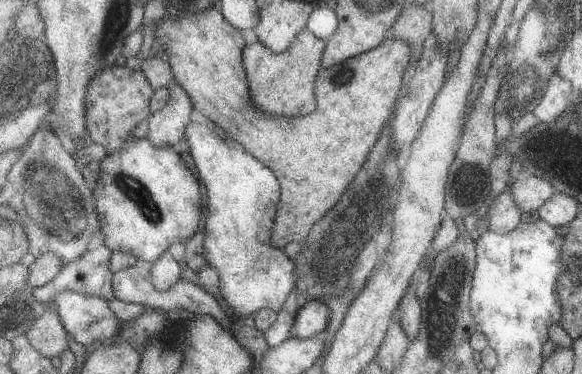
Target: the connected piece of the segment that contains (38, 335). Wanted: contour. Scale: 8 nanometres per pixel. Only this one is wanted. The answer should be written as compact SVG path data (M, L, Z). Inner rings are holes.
M52 310L40 314L26 330L26 340L34 352L44 358L58 358L68 350L68 336Z

